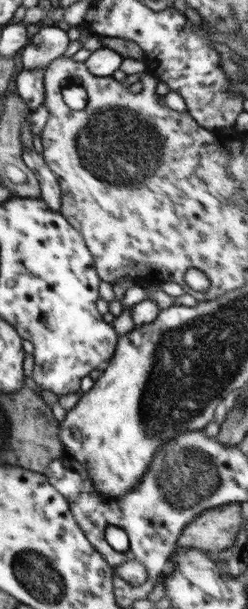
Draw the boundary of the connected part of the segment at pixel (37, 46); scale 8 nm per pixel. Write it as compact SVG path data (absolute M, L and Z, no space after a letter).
M57 25L43 27L31 34L28 44L19 52L20 69L46 68L65 53L69 43L67 31L61 30Z

